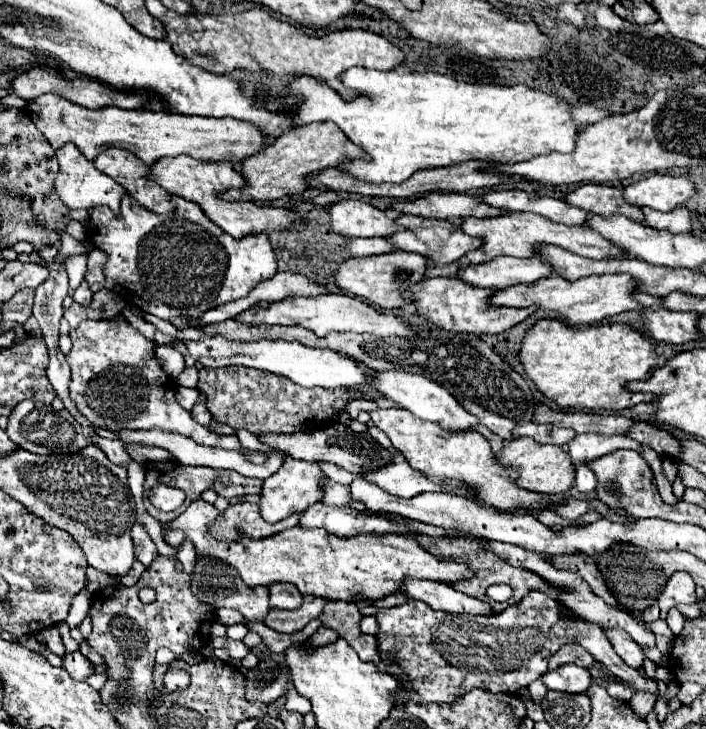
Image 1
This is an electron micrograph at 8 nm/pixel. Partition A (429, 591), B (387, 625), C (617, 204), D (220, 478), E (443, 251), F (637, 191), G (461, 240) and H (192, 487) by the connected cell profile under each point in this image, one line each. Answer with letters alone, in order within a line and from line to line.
A
B
C
D H
E G
F

